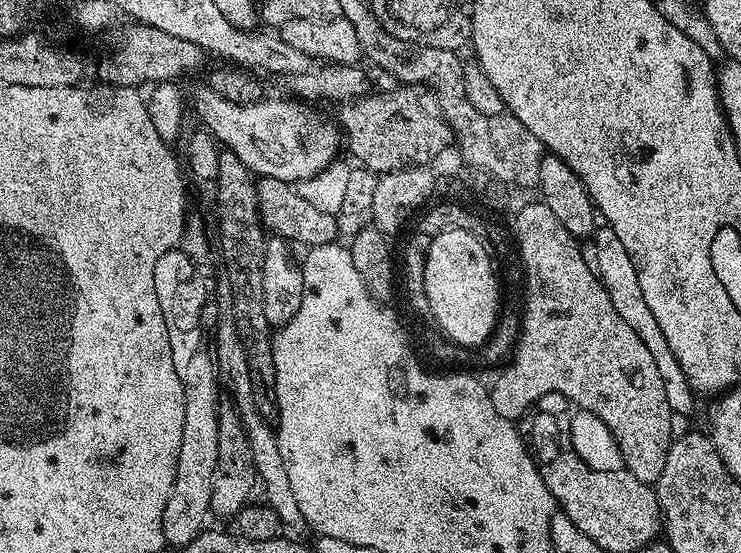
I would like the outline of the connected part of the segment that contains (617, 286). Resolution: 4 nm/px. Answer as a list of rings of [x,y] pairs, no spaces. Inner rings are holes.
[[[607,226],[597,227],[590,243],[596,247],[594,256],[594,271],[600,277],[600,283],[610,294],[610,302],[614,302],[614,310],[622,314],[622,318],[646,342],[650,354],[654,354],[654,362],[658,366],[658,375],[662,377],[662,386],[666,389],[666,402],[670,405],[677,417],[684,416],[692,408],[694,393],[688,380],[682,374],[682,366],[678,366],[678,358],[666,346],[666,338],[662,330],[656,328],[654,314],[648,312],[646,298],[642,298],[642,286],[638,286],[638,274],[634,270],[634,262],[630,262],[630,254],[626,254],[626,246],[622,246],[618,234]]]

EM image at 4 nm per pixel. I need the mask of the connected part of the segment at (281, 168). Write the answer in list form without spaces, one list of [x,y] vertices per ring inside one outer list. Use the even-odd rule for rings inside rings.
[[[200,82],[192,96],[190,92],[190,108],[204,123],[201,125],[227,151],[238,154],[238,158],[242,158],[257,177],[280,179],[295,186],[300,180],[312,178],[338,160],[340,148],[342,152],[342,132],[335,119],[327,120],[307,103],[289,99],[263,98],[253,104],[230,102],[216,94],[206,82]]]

